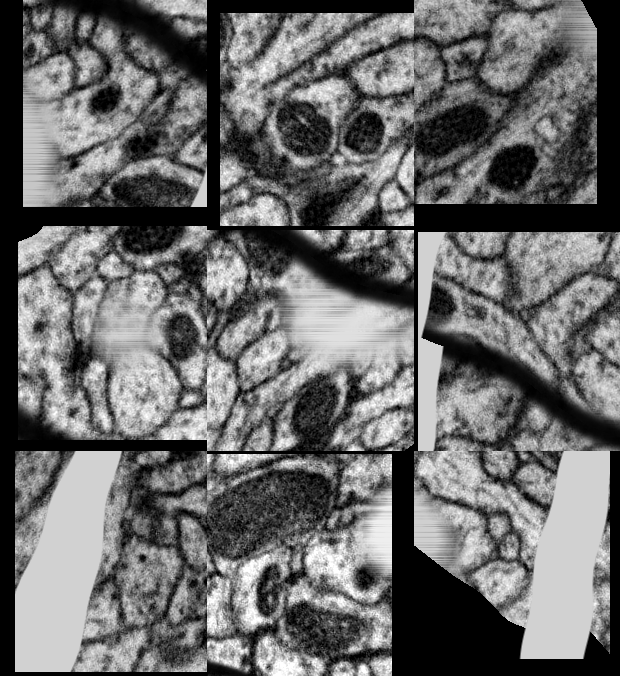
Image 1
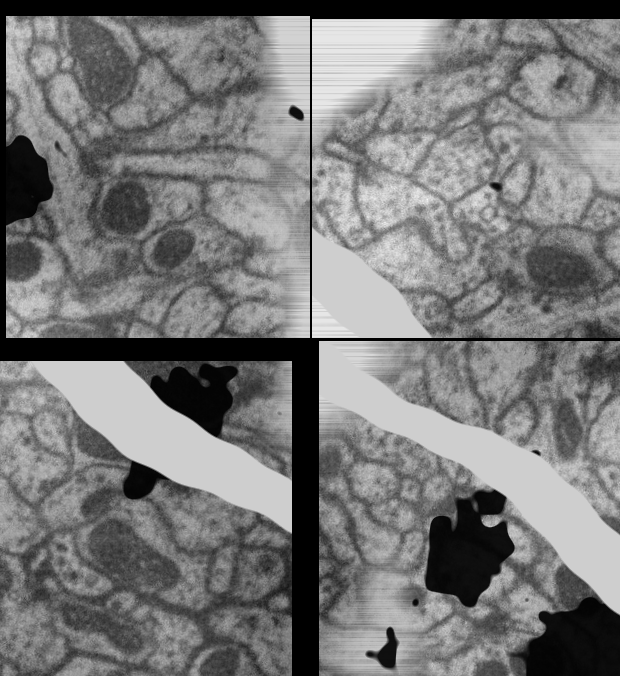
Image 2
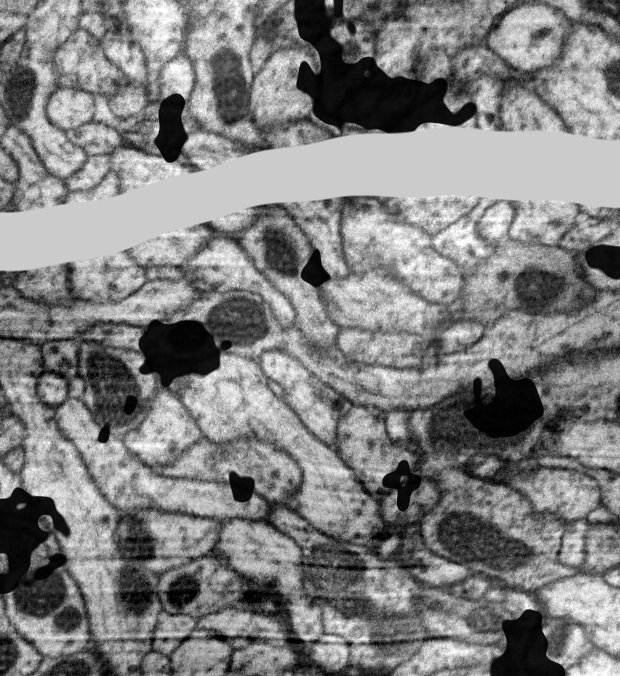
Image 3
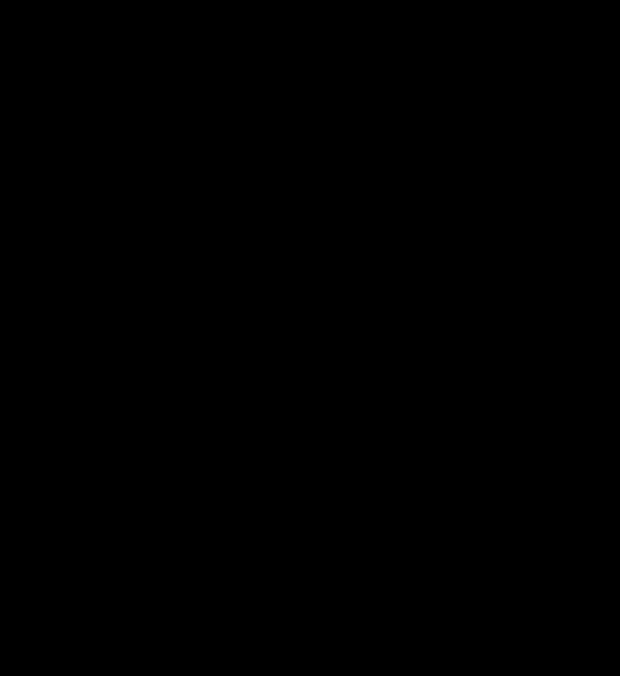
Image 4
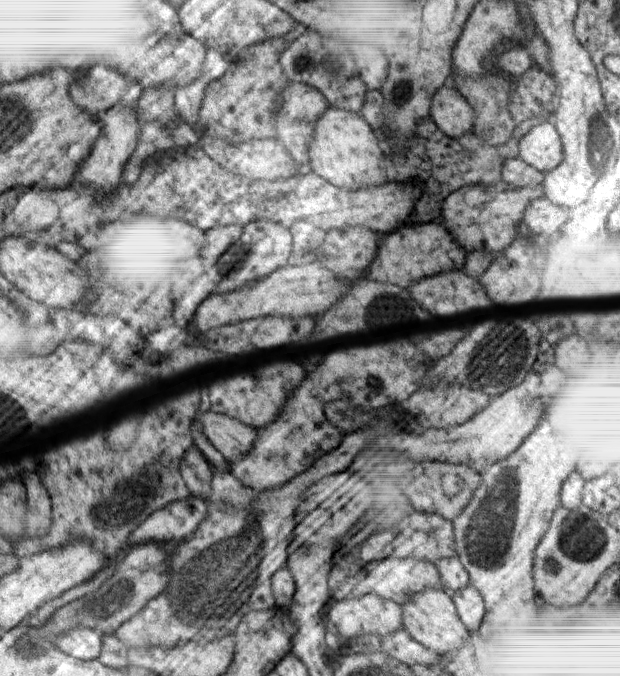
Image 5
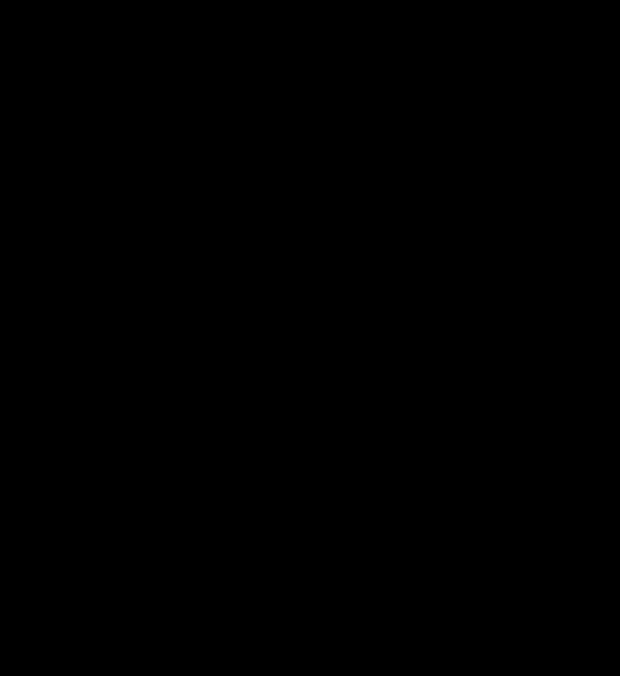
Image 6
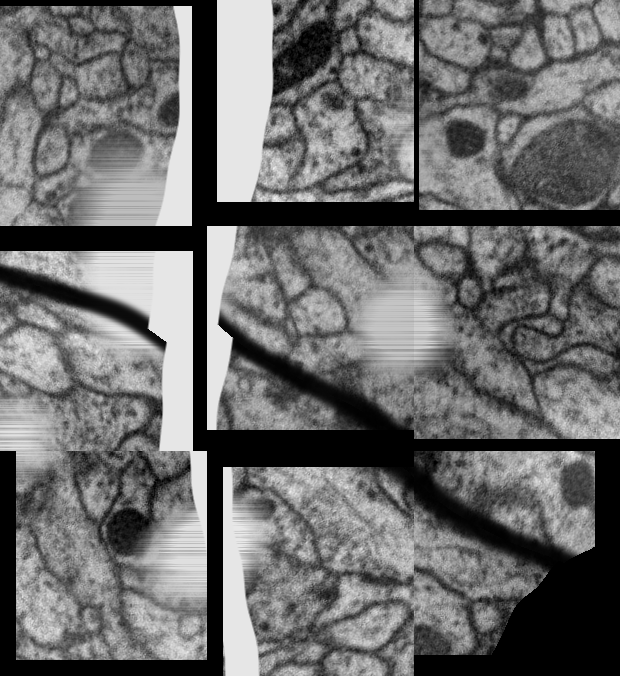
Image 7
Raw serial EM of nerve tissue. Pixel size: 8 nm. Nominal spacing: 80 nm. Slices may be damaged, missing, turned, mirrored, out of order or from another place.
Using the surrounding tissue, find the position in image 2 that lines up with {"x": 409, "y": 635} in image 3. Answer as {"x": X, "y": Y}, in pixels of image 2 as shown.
{"x": 61, "y": 648}

